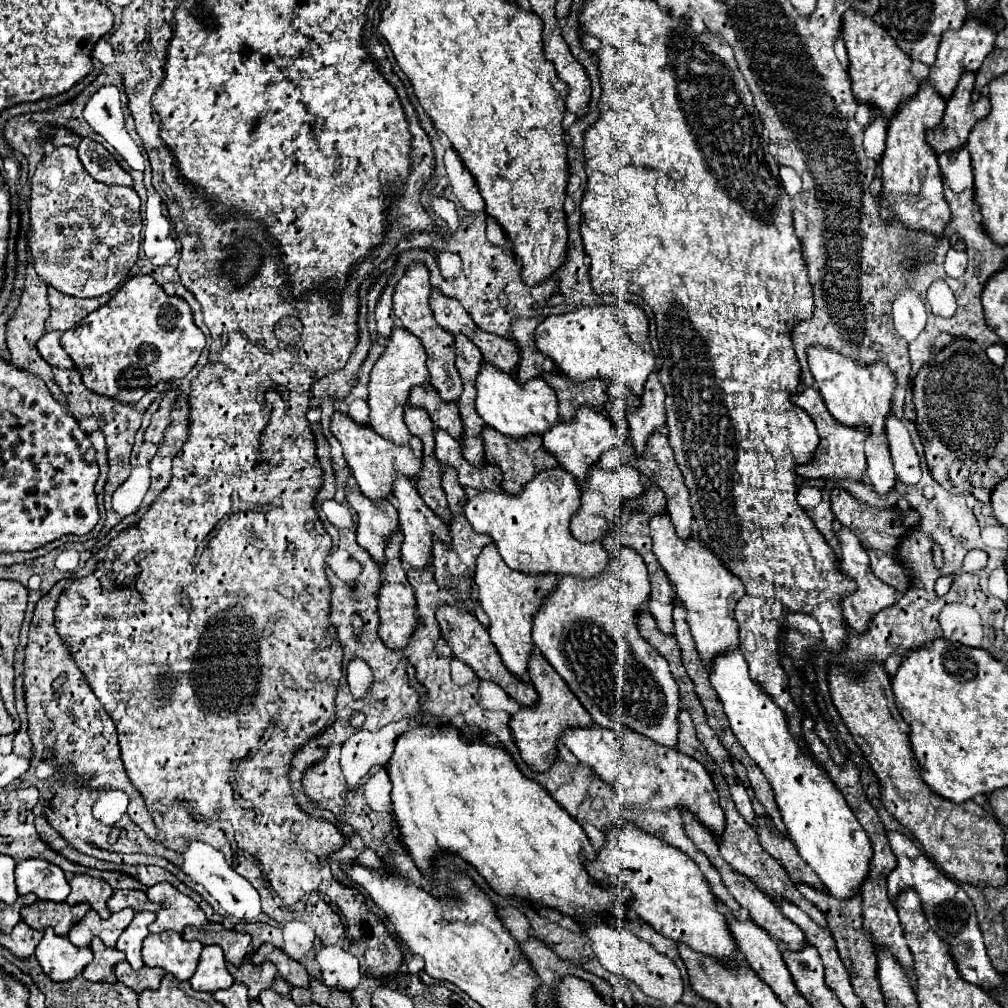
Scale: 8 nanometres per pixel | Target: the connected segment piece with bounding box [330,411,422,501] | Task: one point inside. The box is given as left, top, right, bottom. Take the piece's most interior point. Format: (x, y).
(375, 461)

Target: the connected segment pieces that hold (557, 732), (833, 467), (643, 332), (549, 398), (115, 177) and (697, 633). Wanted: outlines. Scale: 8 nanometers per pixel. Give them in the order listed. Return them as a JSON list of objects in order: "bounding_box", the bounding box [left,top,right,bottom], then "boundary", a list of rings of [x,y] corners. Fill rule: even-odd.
[{"bounding_box":[510,653,592,771],"boundary":[[[532,653],[528,661],[528,673],[530,681],[536,687],[538,701],[532,707],[520,707],[516,715],[510,717],[510,729],[516,739],[516,745],[520,749],[522,759],[534,769],[534,771],[546,771],[552,765],[552,759],[556,757],[556,739],[562,735],[566,727],[576,725],[592,725],[592,719],[588,713],[584,713],[584,707],[572,693],[568,693],[568,685],[560,675],[540,657],[540,653]]]},{"bounding_box":[790,387,866,479],"boundary":[[[804,387],[800,393],[794,393],[790,399],[792,399],[794,405],[798,405],[806,413],[810,413],[810,417],[816,423],[818,433],[820,433],[820,443],[816,447],[814,459],[808,461],[808,465],[798,465],[796,473],[800,477],[806,477],[806,479],[826,479],[826,477],[834,477],[834,479],[844,479],[844,477],[862,479],[864,471],[866,471],[866,457],[864,457],[866,429],[864,429],[864,425],[860,425],[860,427],[840,425],[840,421],[836,421],[828,413],[828,409],[826,409],[820,393],[814,387]]]},{"bounding_box":[536,303,654,397],"boundary":[[[634,303],[582,305],[568,313],[550,315],[536,327],[536,345],[570,379],[612,379],[628,385],[638,397],[654,369],[654,353],[648,341],[648,317],[642,307]]]},{"bounding_box":[476,361,558,437],"boundary":[[[482,361],[476,379],[476,411],[486,425],[510,437],[526,437],[530,433],[542,435],[558,421],[558,399],[542,377],[532,377],[524,385],[510,373],[500,373],[496,365]]]},{"bounding_box":[76,137,134,187],"boundary":[[[82,137],[80,145],[76,147],[78,149],[78,157],[84,165],[84,169],[100,183],[106,183],[106,185],[124,185],[124,187],[132,187],[134,185],[134,179],[130,177],[128,171],[124,171],[116,157],[112,153],[108,153],[108,149],[90,139],[90,137]]]},{"bounding_box":[650,513,744,669],"boundary":[[[658,513],[650,519],[650,535],[654,541],[654,555],[674,585],[678,599],[688,609],[686,621],[696,641],[696,649],[708,669],[710,661],[718,653],[738,645],[738,623],[734,619],[734,607],[744,595],[744,583],[734,573],[728,573],[728,567],[716,557],[716,553],[698,541],[698,535],[690,535],[688,539],[676,537],[668,513]]]}]

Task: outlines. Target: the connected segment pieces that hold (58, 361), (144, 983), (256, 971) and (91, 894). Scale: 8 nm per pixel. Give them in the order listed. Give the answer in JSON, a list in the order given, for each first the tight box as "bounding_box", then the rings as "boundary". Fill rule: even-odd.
[{"bounding_box":[36,331,74,369],"boundary":[[[48,331],[44,333],[44,337],[40,337],[40,341],[36,343],[38,353],[44,357],[44,361],[48,361],[52,367],[60,367],[60,369],[72,369],[74,361],[68,357],[68,353],[60,347],[60,331]]]},{"bounding_box":[116,961,164,993],"boundary":[[[126,961],[116,965],[116,977],[120,983],[124,983],[126,987],[134,989],[136,993],[142,993],[146,989],[158,989],[160,979],[164,977],[164,969],[160,967],[142,967],[138,971],[134,971]]]},{"bounding_box":[228,963,276,999],"boundary":[[[228,963],[228,971],[238,983],[244,983],[248,987],[250,999],[258,999],[258,993],[262,989],[268,989],[276,977],[276,967],[272,963],[262,963],[262,965],[244,963],[240,967]]]},{"bounding_box":[66,875,112,919],"boundary":[[[74,875],[70,879],[70,895],[66,899],[66,903],[76,905],[76,903],[90,903],[90,907],[102,917],[108,919],[110,911],[106,907],[106,901],[112,895],[112,887],[102,881],[102,879],[94,879],[90,875]]]}]

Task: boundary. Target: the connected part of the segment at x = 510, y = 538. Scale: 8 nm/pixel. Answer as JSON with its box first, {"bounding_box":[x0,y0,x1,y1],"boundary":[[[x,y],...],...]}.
{"bounding_box":[464,465,610,577],"boundary":[[[558,465],[556,469],[540,471],[516,495],[488,489],[474,491],[474,495],[466,499],[464,515],[476,531],[488,533],[494,539],[510,569],[522,573],[570,573],[576,577],[596,577],[608,565],[610,555],[600,543],[582,543],[572,537],[568,521],[578,505],[578,485],[572,473]]]}

